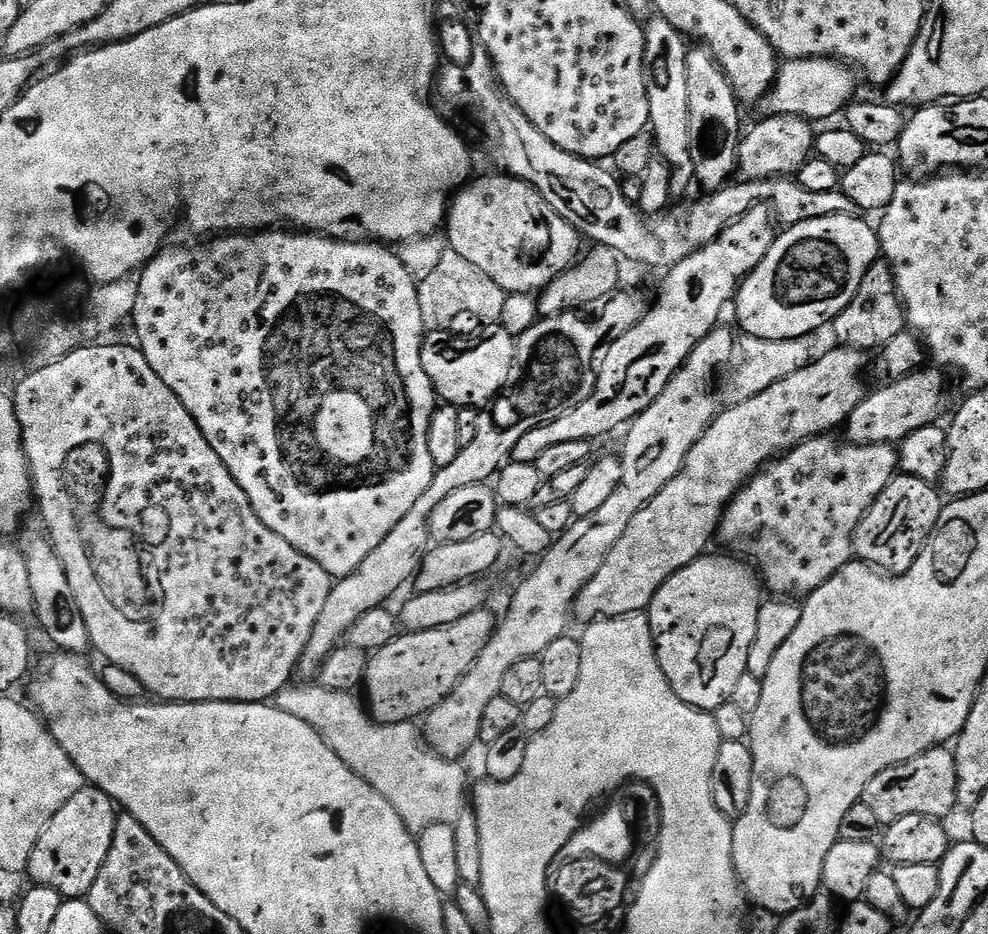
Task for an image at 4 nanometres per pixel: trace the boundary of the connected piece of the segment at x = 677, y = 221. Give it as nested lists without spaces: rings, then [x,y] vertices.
[[[486,56],[477,59],[478,67],[473,66],[446,66],[439,71],[436,83],[436,96],[440,98],[438,111],[447,120],[453,117],[458,111],[467,110],[471,118],[480,122],[484,132],[488,136],[498,136],[492,148],[498,158],[497,169],[503,170],[507,175],[516,179],[522,179],[527,184],[534,186],[542,198],[550,203],[550,206],[560,217],[564,218],[574,226],[585,241],[593,240],[593,245],[600,245],[609,248],[616,255],[625,260],[633,260],[636,264],[645,264],[648,268],[660,268],[667,270],[678,266],[682,258],[690,258],[698,250],[702,250],[707,244],[712,244],[718,238],[722,230],[746,214],[759,204],[765,204],[772,211],[773,221],[781,229],[798,226],[798,222],[810,222],[814,218],[826,218],[827,216],[854,216],[857,215],[857,208],[850,198],[840,189],[815,191],[806,190],[795,178],[777,178],[774,180],[741,180],[729,182],[717,192],[701,195],[701,200],[696,200],[693,204],[680,204],[669,207],[667,210],[657,212],[655,216],[647,217],[640,211],[639,207],[629,197],[625,196],[621,181],[611,171],[607,172],[603,163],[582,159],[580,156],[572,155],[562,151],[552,142],[528,118],[522,110],[507,95],[503,93],[495,75],[495,68]]]

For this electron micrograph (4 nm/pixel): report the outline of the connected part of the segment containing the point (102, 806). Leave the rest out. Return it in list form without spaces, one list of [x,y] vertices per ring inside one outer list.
[[[86,786],[78,790],[78,794],[50,818],[46,830],[42,830],[42,838],[34,842],[28,859],[27,879],[32,879],[33,885],[50,886],[50,890],[58,890],[65,898],[87,897],[90,886],[98,879],[98,870],[102,870],[102,862],[106,862],[106,854],[110,854],[117,815],[116,801],[101,788]]]

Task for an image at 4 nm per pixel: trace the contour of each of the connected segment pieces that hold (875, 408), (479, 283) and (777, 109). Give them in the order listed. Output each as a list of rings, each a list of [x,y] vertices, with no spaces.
[[[924,366],[897,380],[881,383],[865,395],[861,404],[850,414],[846,425],[847,443],[850,444],[891,444],[899,445],[914,430],[937,423],[944,408],[945,373],[936,366]]]
[[[451,250],[444,251],[438,266],[426,278],[419,280],[416,289],[418,290],[418,310],[422,310],[422,322],[425,329],[428,330],[451,329],[451,324],[455,320],[462,319],[463,316],[473,316],[474,319],[488,324],[484,326],[496,326],[504,316],[505,292],[498,286],[494,286],[494,282],[490,282],[490,278],[486,278],[486,274],[482,274],[482,270],[478,270],[478,266],[466,262],[466,258],[462,258],[462,254]]]
[[[802,58],[784,60],[776,69],[776,81],[764,95],[758,108],[764,116],[801,116],[809,122],[839,117],[849,104],[853,103],[856,80],[853,69],[839,60]]]

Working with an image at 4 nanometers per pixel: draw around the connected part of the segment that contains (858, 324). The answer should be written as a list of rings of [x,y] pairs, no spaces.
[[[883,258],[877,259],[876,263],[870,266],[870,270],[866,270],[866,278],[862,278],[858,294],[850,298],[850,306],[839,312],[830,325],[830,331],[836,335],[837,345],[856,348],[865,354],[872,354],[884,348],[890,338],[898,338],[898,334],[905,331],[905,328],[904,305],[900,303],[892,268]]]

